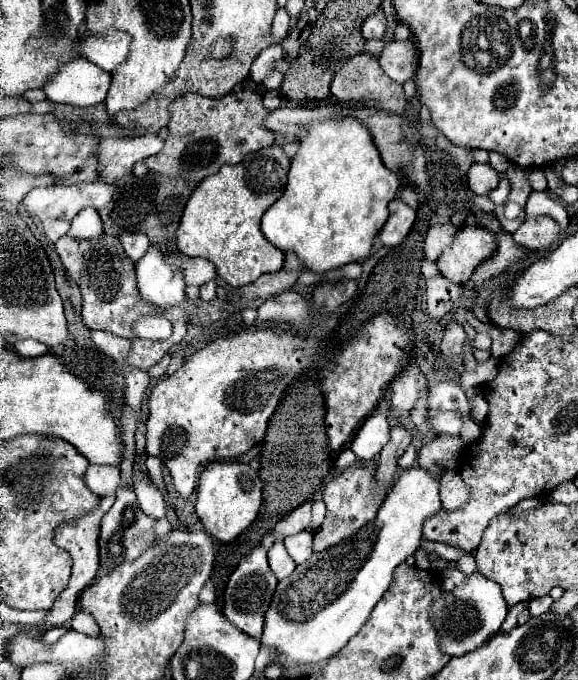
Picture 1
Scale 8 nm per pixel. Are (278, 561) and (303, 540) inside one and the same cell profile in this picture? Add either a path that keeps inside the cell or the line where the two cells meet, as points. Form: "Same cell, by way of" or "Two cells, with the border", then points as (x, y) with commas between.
Two cells, with the border (282, 540), (285, 544), (285, 549), (287, 549), (287, 553), (289, 553), (289, 555), (296, 561), (296, 564)

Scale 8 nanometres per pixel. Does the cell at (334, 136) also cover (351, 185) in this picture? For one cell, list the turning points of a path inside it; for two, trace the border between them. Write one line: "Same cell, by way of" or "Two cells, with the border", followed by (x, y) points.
Same cell, by way of (345, 177)

